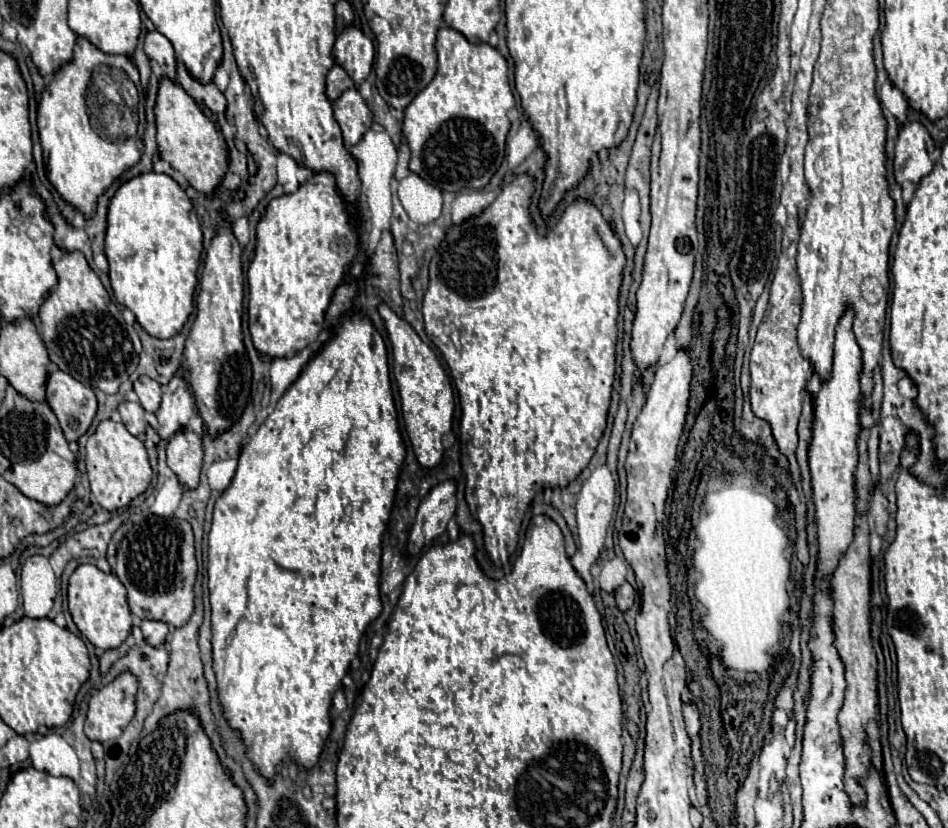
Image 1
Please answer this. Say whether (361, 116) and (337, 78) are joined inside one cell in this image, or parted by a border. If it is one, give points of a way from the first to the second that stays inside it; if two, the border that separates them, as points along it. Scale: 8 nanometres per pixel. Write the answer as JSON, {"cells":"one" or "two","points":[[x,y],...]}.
{"cells":"two","points":[[332,104],[337,99],[339,99],[339,97],[345,91],[347,91],[347,89],[351,89],[351,87],[354,86]]}

